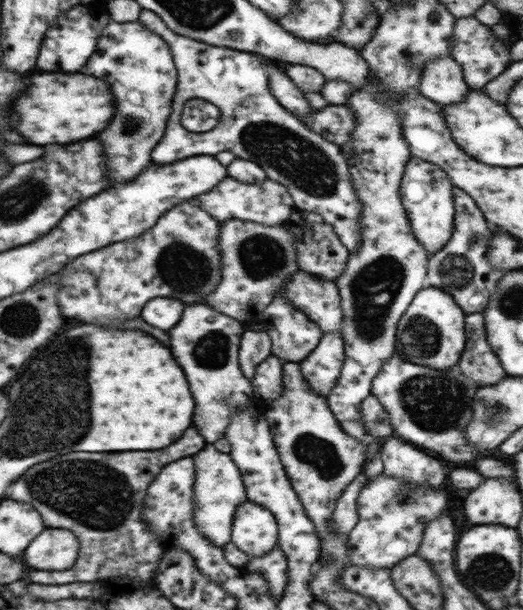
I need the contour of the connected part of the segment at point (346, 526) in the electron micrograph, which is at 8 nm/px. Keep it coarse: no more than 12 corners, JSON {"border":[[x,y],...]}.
{"border":[[357,475],[335,503],[331,530],[348,534],[359,521],[357,496],[368,477]]}

